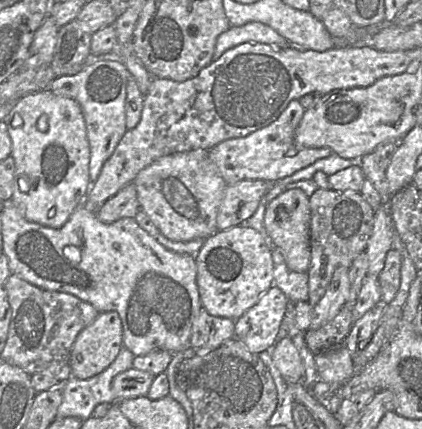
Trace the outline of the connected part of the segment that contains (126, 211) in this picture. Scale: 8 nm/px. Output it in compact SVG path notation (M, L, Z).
M128 184L100 206L97 218L104 223L114 223L122 218L134 218L139 210L136 188Z

